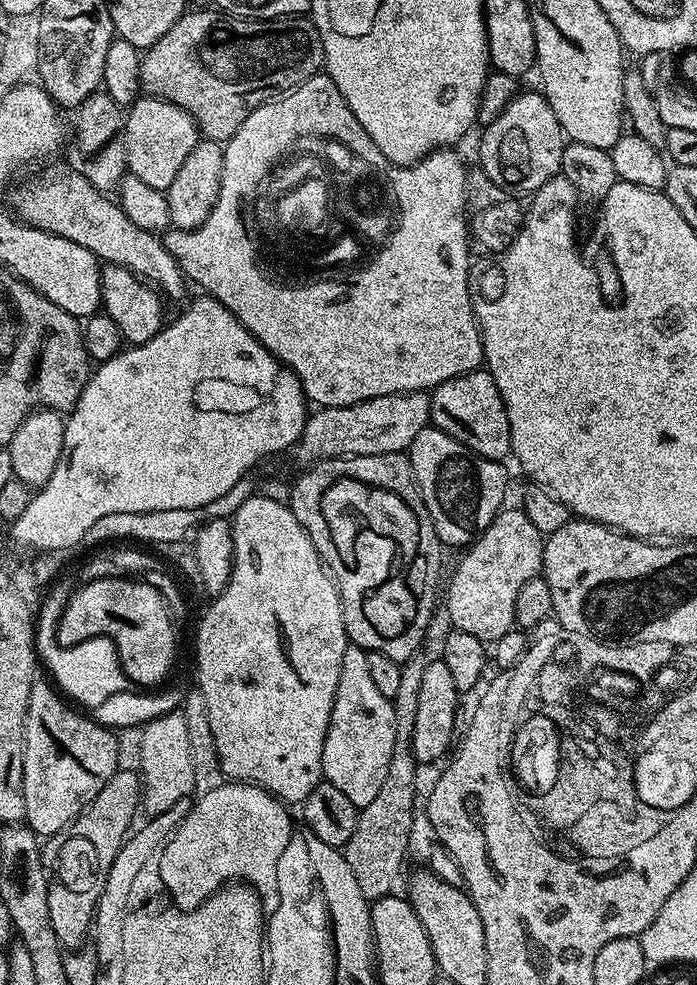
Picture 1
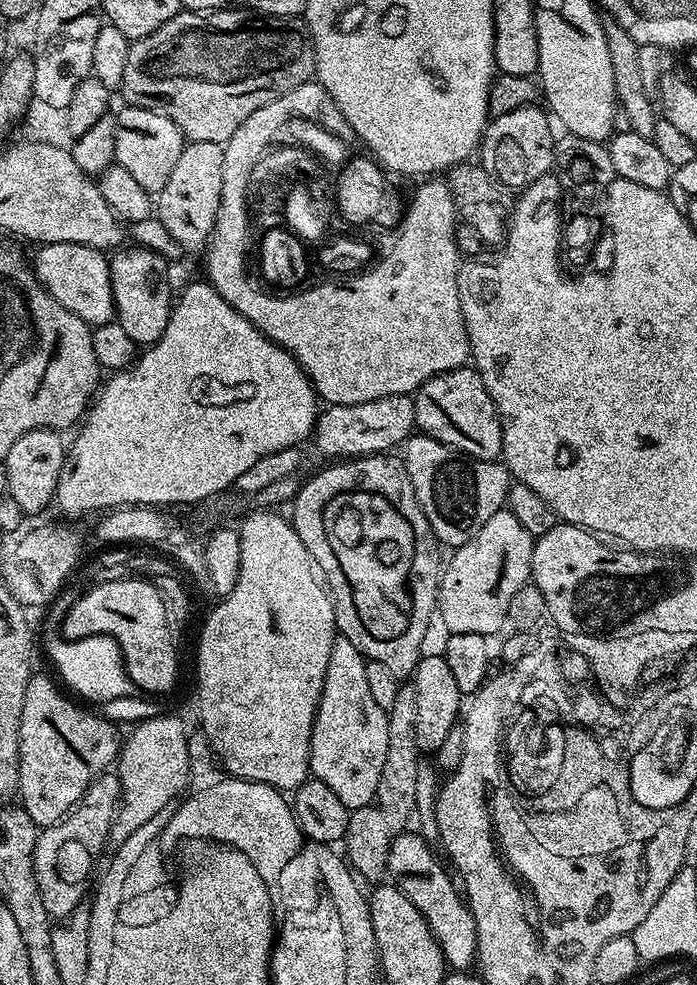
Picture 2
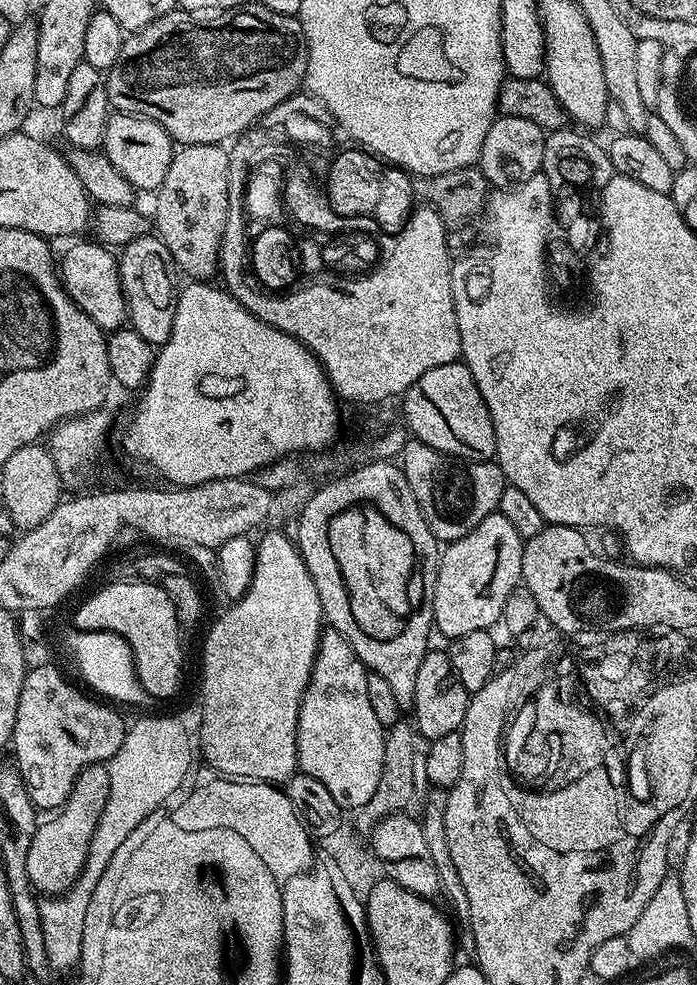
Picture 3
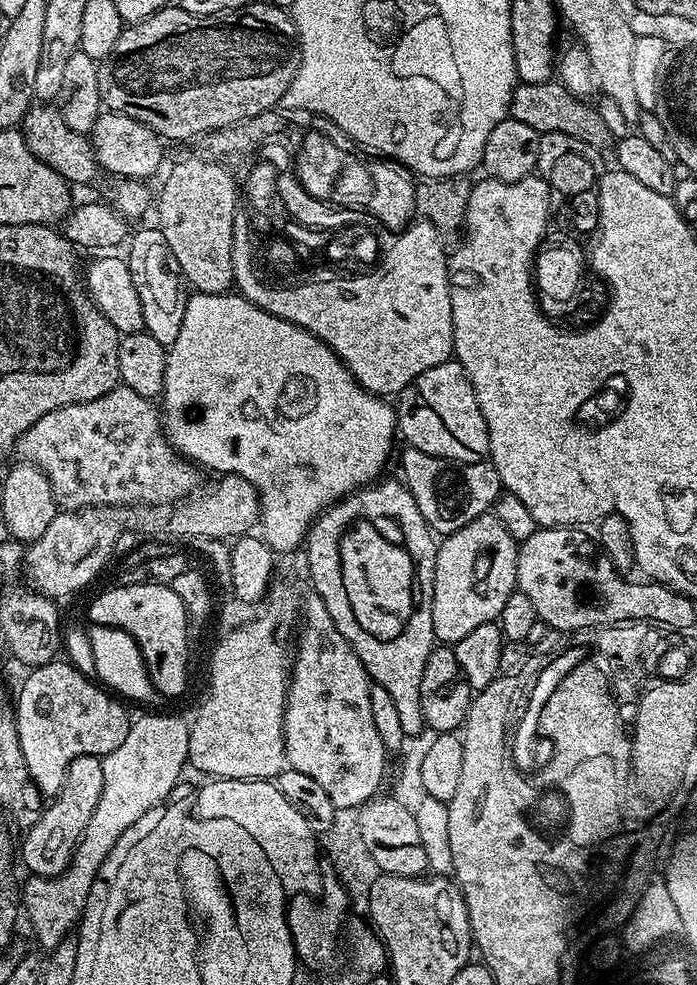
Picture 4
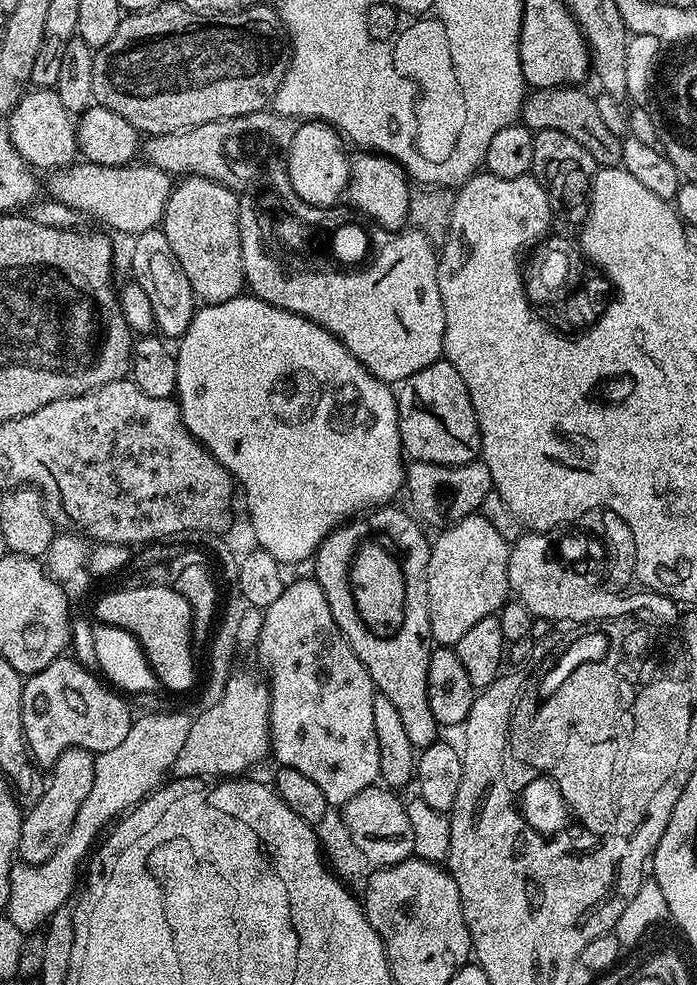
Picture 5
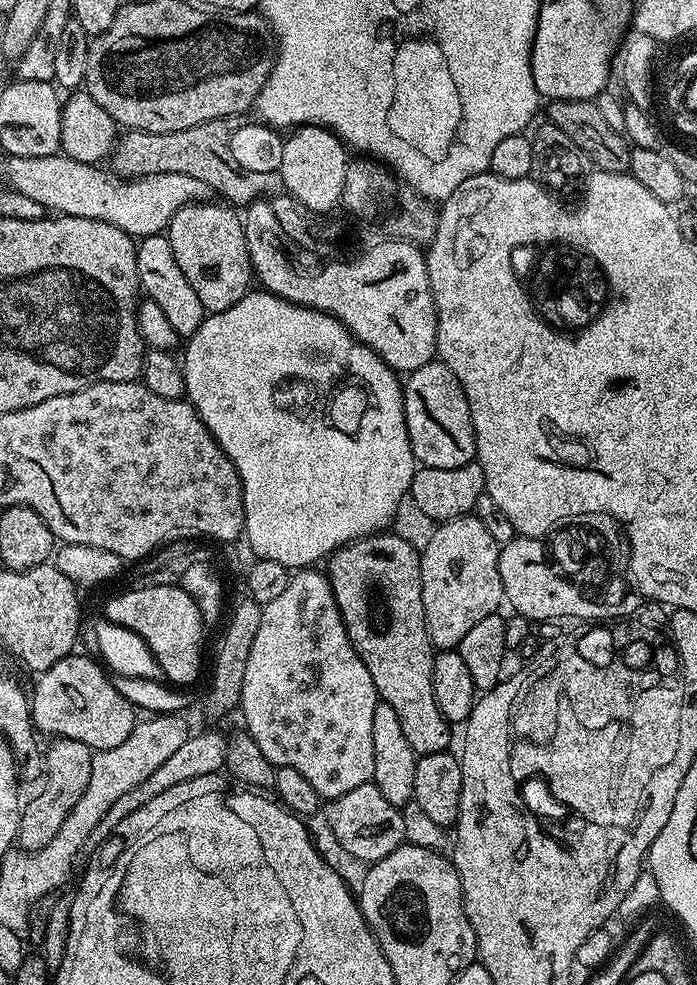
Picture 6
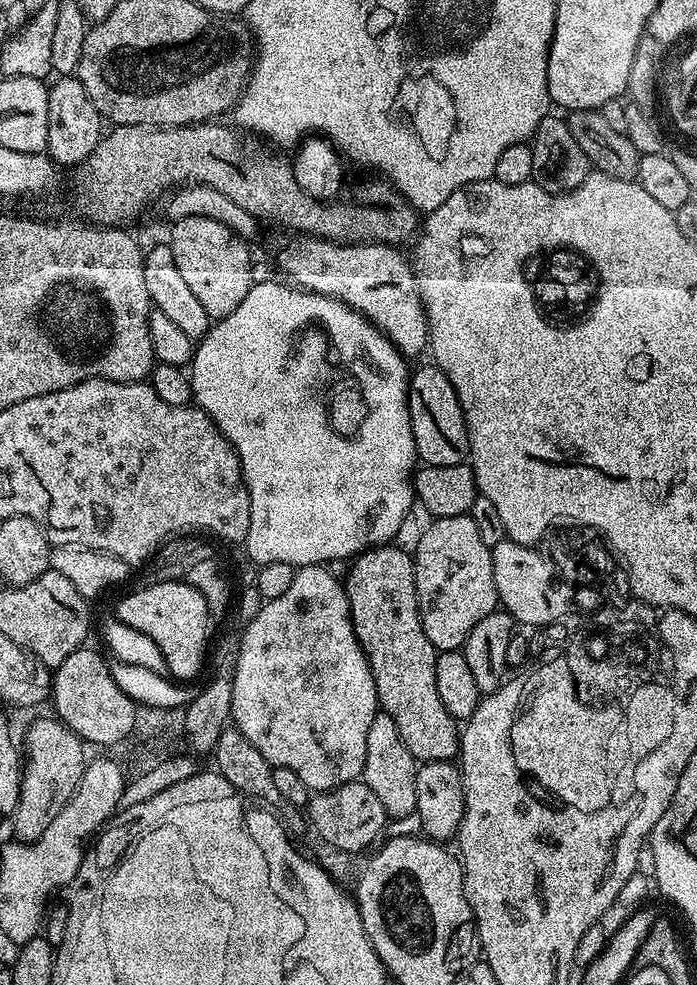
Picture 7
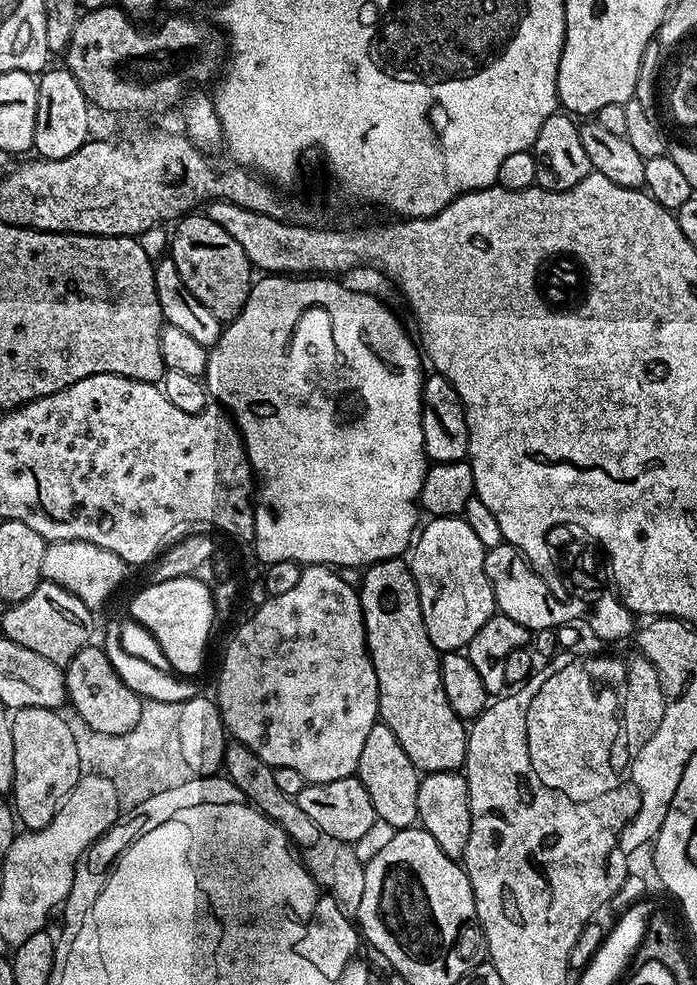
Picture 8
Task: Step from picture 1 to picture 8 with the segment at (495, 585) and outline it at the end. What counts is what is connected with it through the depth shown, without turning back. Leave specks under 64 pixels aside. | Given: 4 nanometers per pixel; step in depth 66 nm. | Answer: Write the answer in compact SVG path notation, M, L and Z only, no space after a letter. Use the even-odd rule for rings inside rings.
M463 515L437 516L427 522L410 548L410 567L418 586L422 618L437 652L459 652L467 649L470 638L491 616L497 615L494 590L490 590L490 578L486 578L486 549Z

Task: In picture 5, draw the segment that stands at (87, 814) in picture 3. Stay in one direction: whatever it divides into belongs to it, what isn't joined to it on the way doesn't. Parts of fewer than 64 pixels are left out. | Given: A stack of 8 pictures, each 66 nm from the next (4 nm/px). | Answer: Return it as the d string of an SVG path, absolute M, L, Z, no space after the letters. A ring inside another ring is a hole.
M71 748L62 753L51 765L52 777L47 777L36 805L23 813L22 834L18 838L18 856L25 864L41 864L54 854L54 850L66 838L82 802L90 795L90 786L94 786L94 762L96 756L84 748Z

